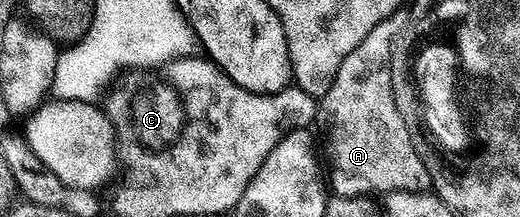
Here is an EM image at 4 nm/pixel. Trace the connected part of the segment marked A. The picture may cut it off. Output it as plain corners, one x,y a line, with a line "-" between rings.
388,20
377,24
377,28
373,28
373,32
369,32
369,36
365,36
365,40
361,40
361,44
357,44
357,48
353,48
353,52
349,52
349,56
345,56
345,60
341,60
341,68
337,68
337,76
333,80
333,84
329,84
329,92
325,92
323,98
317,102
317,126
323,129
323,138
321,134
321,150
327,153
327,162
325,158
325,166
329,171
329,186
338,197
341,198
362,198
366,199
367,194
379,194
378,196
386,196
393,192
411,192
413,194
421,194
432,189
431,173
427,171
427,164
422,153
415,151
417,146
416,139
409,136
409,123
401,120
401,112
397,112
397,104
393,104
393,84
391,83
391,53
393,52
393,44
395,37
401,33
401,26
398,21

